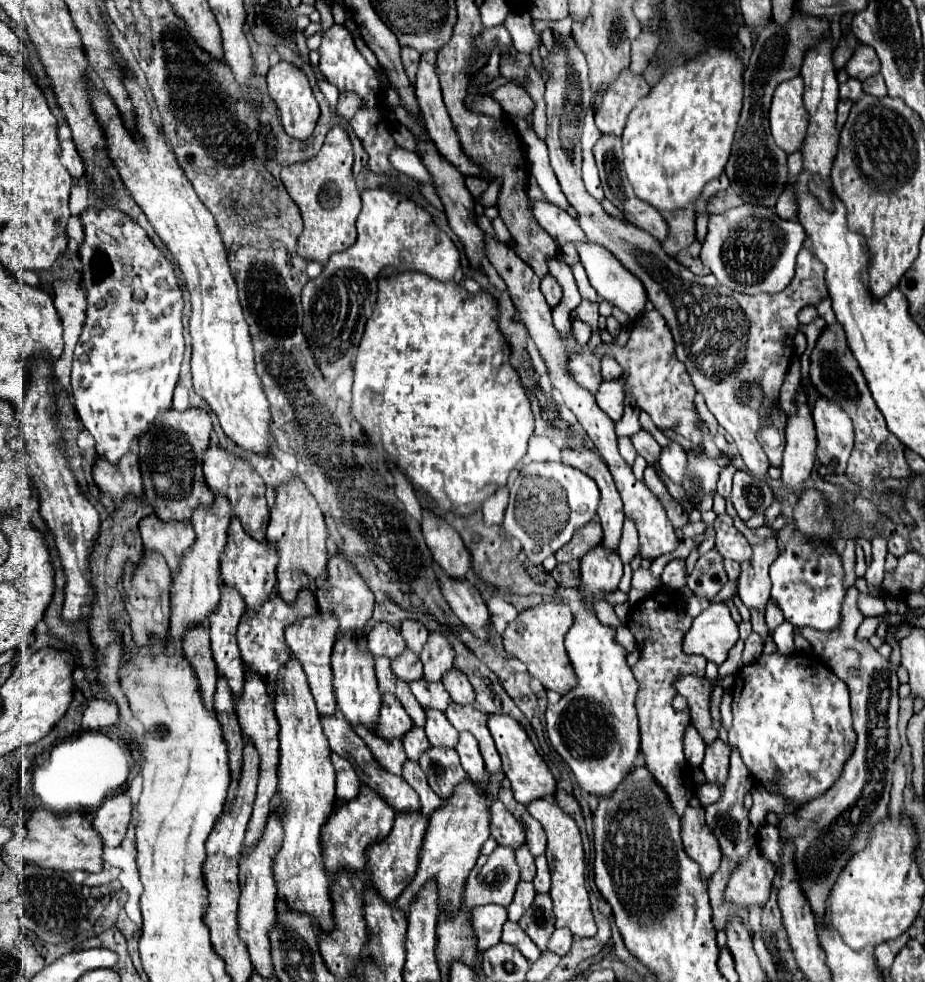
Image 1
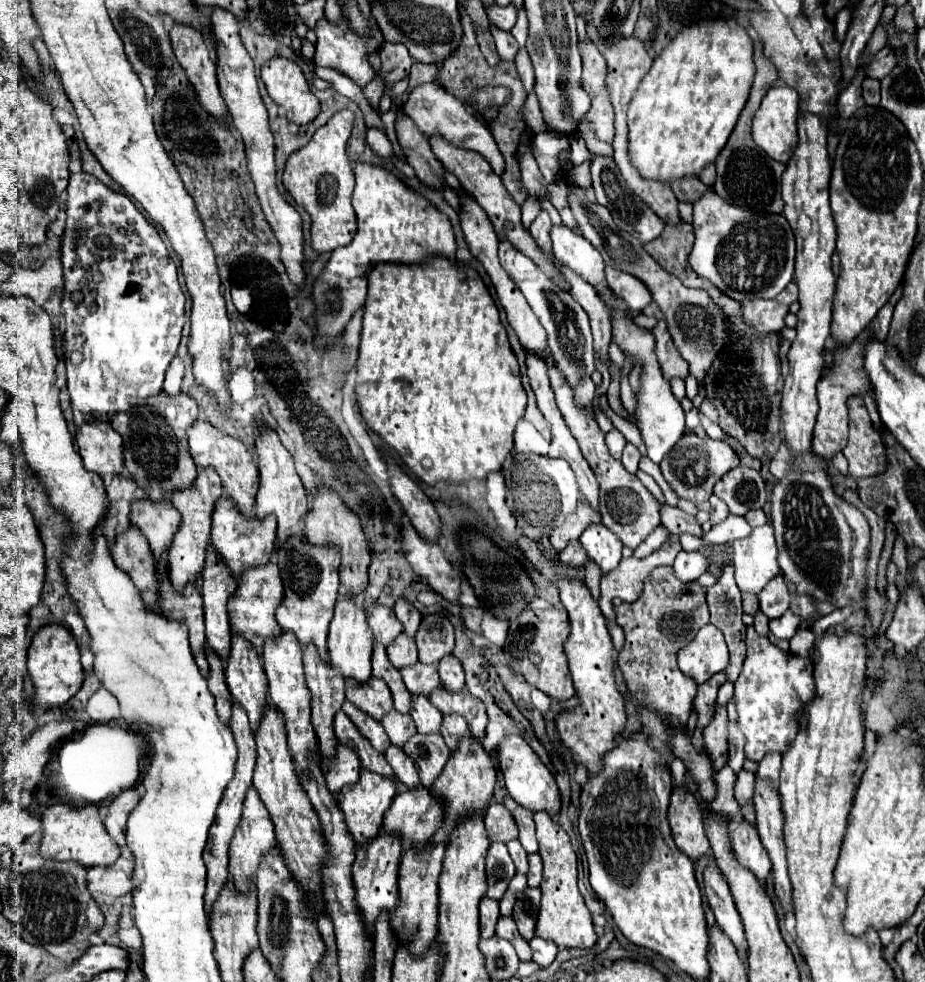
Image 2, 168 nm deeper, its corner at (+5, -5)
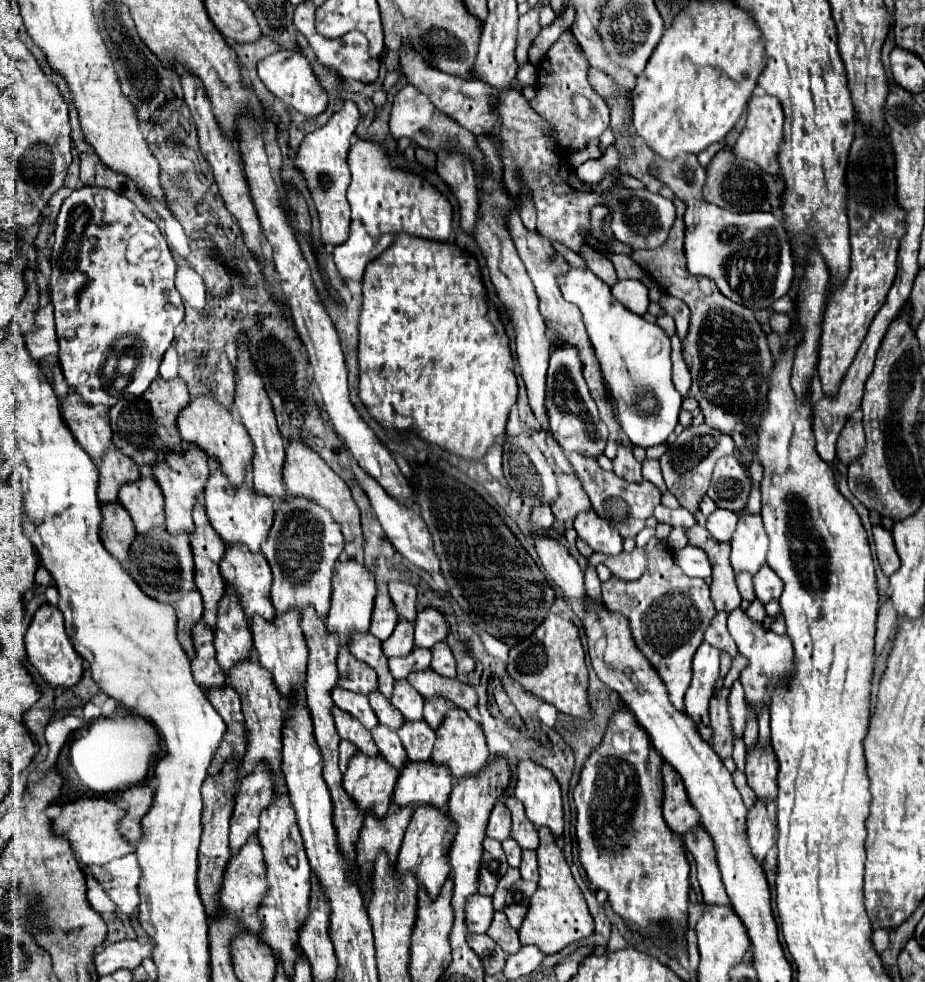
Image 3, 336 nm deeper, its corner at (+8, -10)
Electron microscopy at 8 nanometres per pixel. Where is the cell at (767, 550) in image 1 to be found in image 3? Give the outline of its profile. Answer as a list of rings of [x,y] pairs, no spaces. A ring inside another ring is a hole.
[[[744,515],[738,519],[736,531],[730,539],[732,545],[732,567],[736,573],[748,571],[756,575],[756,571],[764,565],[768,553],[768,535],[764,531],[760,515]]]

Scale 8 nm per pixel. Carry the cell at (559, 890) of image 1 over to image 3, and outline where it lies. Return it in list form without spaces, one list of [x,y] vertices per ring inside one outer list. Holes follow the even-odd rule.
[[[540,827],[540,847],[538,851],[538,889],[534,891],[528,907],[528,915],[524,917],[524,923],[520,925],[520,943],[522,945],[536,945],[544,955],[552,955],[560,949],[564,949],[572,941],[586,939],[594,933],[594,921],[588,913],[584,895],[580,887],[576,885],[570,867],[564,859],[564,853],[558,849],[554,835],[548,831],[548,827]]]

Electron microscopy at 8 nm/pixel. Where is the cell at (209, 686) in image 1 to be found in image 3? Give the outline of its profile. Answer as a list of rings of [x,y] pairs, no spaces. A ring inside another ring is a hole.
[[[154,527],[148,531],[148,535],[140,535],[132,541],[130,547],[130,559],[128,559],[128,573],[134,577],[138,587],[150,595],[152,599],[170,603],[176,609],[178,617],[178,641],[186,655],[194,657],[192,647],[192,625],[202,619],[202,595],[194,583],[194,559],[192,559],[192,547],[186,533],[180,535],[168,535],[166,527]]]

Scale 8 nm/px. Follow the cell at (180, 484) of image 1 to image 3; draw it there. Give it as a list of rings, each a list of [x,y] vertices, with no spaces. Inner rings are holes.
[[[160,375],[152,381],[152,387],[148,387],[144,395],[140,397],[128,395],[120,399],[120,403],[116,403],[110,409],[110,425],[112,425],[116,449],[138,461],[140,467],[142,465],[154,467],[156,463],[166,459],[166,453],[170,449],[182,451],[182,439],[176,427],[176,417],[180,409],[186,407],[188,403],[190,403],[190,393],[184,379],[174,377],[166,381]]]

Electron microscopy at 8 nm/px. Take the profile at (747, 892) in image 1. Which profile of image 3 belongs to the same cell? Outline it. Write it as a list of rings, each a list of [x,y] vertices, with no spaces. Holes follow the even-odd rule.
[[[756,803],[748,811],[748,843],[758,861],[762,861],[768,849],[774,845],[774,819],[768,803]]]

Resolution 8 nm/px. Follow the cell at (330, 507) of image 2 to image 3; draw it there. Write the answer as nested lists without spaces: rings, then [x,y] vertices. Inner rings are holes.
[[[296,439],[288,441],[286,447],[286,459],[284,459],[284,469],[282,469],[282,477],[284,477],[284,485],[286,485],[286,493],[288,495],[304,495],[306,499],[326,507],[336,521],[340,521],[342,525],[342,533],[346,539],[346,555],[350,559],[358,559],[360,557],[360,549],[364,543],[362,537],[362,529],[360,529],[360,509],[354,503],[348,485],[344,483],[344,479],[340,479],[326,463],[324,459],[320,459],[320,455],[316,455],[316,451],[312,451],[306,443],[300,443]]]

